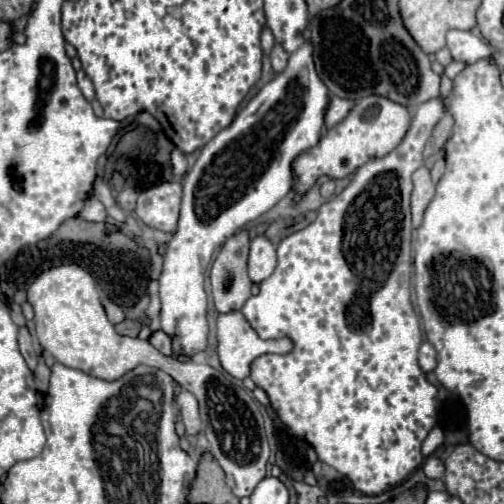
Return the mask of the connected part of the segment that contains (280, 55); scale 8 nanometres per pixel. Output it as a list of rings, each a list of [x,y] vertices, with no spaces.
[[[275,43],[275,45],[273,45],[273,51],[271,51],[271,65],[273,65],[275,73],[279,73],[279,71],[285,69],[287,59],[289,59],[289,53],[287,53],[279,43]]]

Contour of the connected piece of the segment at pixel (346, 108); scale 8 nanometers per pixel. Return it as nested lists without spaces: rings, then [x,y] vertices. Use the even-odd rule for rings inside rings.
[[[331,97],[331,103],[329,103],[329,111],[325,115],[325,125],[327,127],[333,127],[337,125],[349,111],[351,111],[353,103],[349,103],[347,99],[337,99],[337,97]]]

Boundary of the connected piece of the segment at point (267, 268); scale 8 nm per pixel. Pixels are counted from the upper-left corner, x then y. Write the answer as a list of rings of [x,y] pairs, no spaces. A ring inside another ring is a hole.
[[[263,235],[255,237],[251,241],[251,253],[249,253],[249,279],[253,283],[265,281],[277,265],[277,255],[275,255],[275,245],[269,243]]]

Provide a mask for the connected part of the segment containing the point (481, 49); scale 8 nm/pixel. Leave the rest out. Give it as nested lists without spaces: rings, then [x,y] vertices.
[[[451,29],[447,33],[447,49],[451,51],[453,61],[463,63],[477,63],[479,59],[489,57],[493,53],[493,49],[483,39],[479,39],[471,31],[459,31],[459,29]]]

